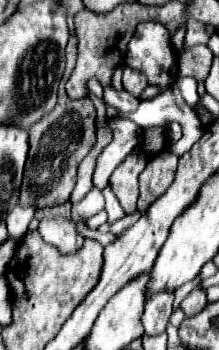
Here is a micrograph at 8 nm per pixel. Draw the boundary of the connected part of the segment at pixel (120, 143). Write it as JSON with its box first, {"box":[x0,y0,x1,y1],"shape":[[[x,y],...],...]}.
{"box":[93,120,143,191],"shape":[[[112,120],[108,125],[113,132],[113,140],[97,158],[93,184],[102,191],[108,184],[109,177],[134,147],[141,143],[143,130],[129,120]]]}

